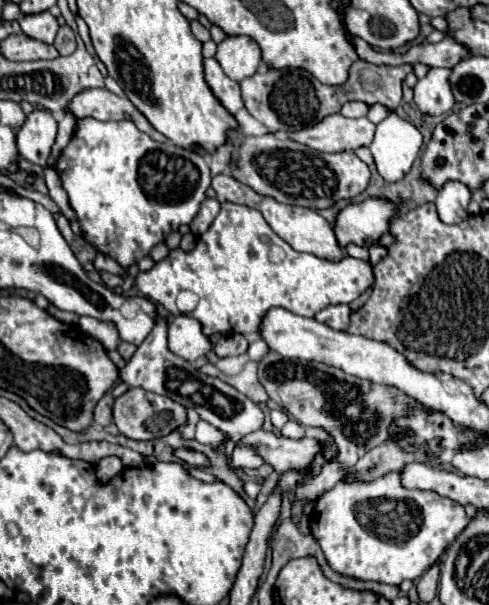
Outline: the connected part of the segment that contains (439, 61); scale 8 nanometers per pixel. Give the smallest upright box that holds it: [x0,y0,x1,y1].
[369,36,467,66]

